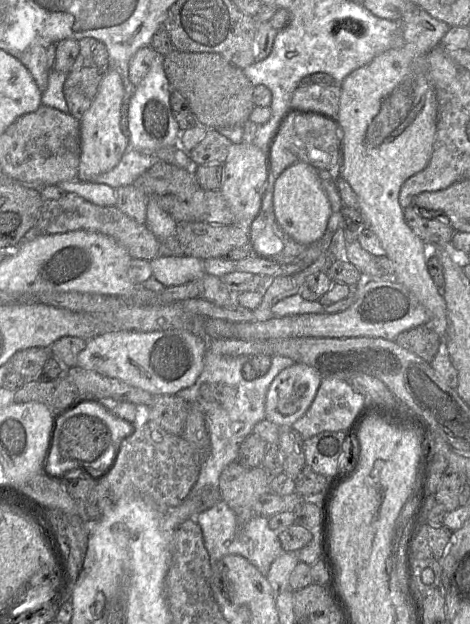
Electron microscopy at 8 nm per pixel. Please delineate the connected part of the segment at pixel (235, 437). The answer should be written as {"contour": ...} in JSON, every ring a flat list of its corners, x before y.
{"contour":[[271,356,271,358,271,366,268,372,262,377,248,381,248,384,245,386,237,383,233,385,232,389,231,384,222,383,224,395,220,398,217,397,214,390,210,387,201,395,204,402,195,397,195,402,202,404,205,411,205,421,210,434,211,453,201,465,198,479,189,495,197,494,205,488,218,488,219,477,223,469,230,463,237,461,242,441,252,434,253,428,258,422,265,419,266,394,270,384,283,369,295,363,292,359,284,356]]}

